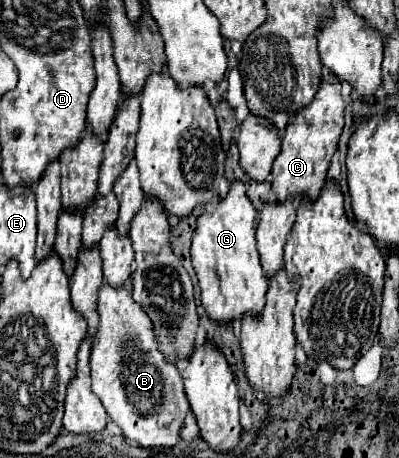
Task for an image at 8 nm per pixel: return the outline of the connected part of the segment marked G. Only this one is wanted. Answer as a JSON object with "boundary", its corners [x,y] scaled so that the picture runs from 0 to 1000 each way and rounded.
{"boundary":[[[584,393],[579,415],[489,485],[494,498],[484,511],[479,568],[504,624],[504,659],[524,694],[544,703],[569,707],[589,694],[604,694],[609,681],[649,681],[664,668],[669,607],[639,541],[644,485],[644,454],[629,437],[619,437],[604,393]]]}

